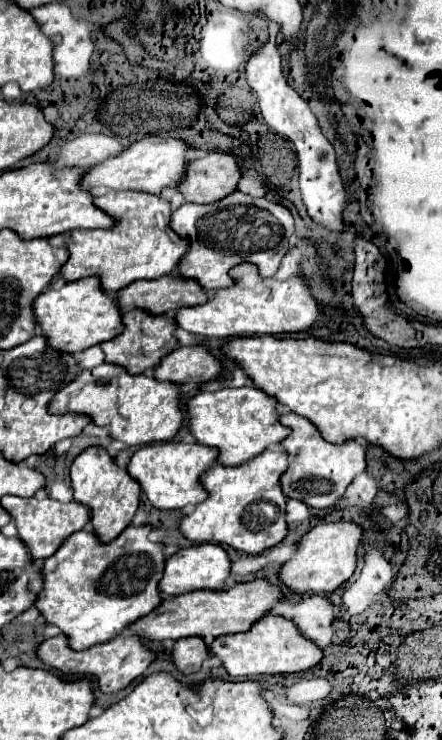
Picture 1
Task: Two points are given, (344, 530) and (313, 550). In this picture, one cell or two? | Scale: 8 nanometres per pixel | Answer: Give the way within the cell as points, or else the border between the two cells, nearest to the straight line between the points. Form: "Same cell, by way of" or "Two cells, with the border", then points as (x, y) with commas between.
Same cell, by way of (333, 541)

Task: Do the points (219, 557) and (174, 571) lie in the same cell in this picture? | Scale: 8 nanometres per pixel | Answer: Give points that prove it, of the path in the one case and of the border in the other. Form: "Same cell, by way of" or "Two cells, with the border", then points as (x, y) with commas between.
Same cell, by way of (199, 555)

